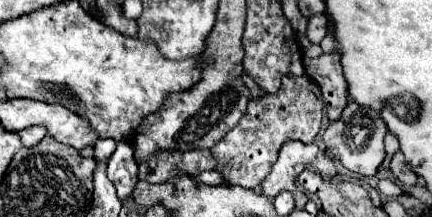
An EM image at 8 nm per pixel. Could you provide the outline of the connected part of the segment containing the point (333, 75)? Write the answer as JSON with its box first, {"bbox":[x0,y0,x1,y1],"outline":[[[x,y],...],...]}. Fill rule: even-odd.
{"bbox":[305,53,349,121],"outline":[[[327,53],[315,59],[309,59],[305,63],[305,69],[307,73],[313,73],[311,77],[321,87],[329,121],[337,121],[341,117],[341,111],[349,103],[347,83],[343,81],[343,71],[339,69],[339,55]]]}

